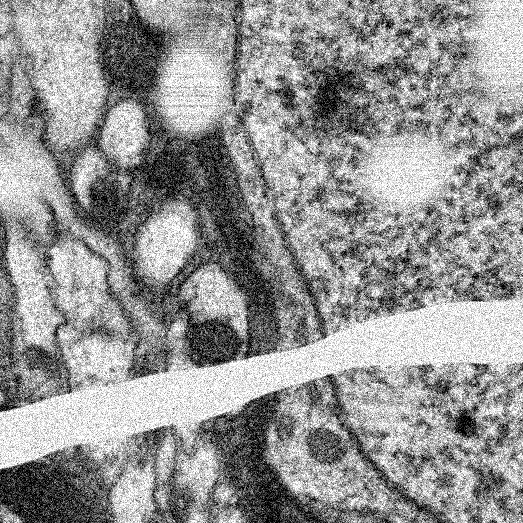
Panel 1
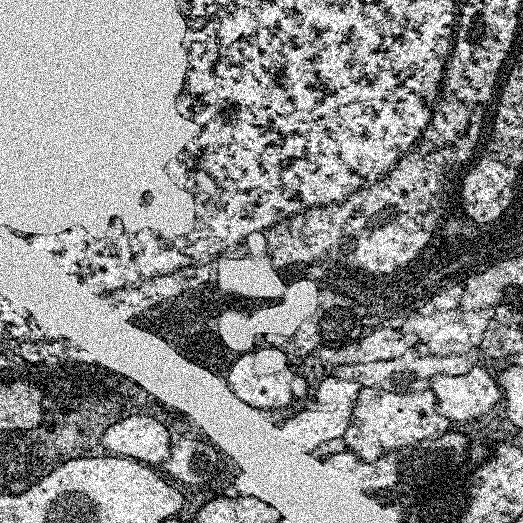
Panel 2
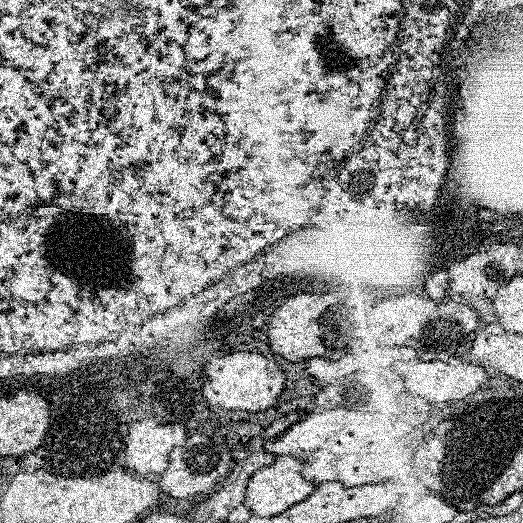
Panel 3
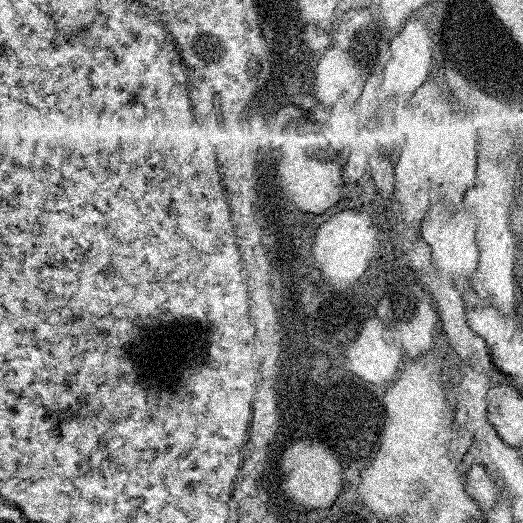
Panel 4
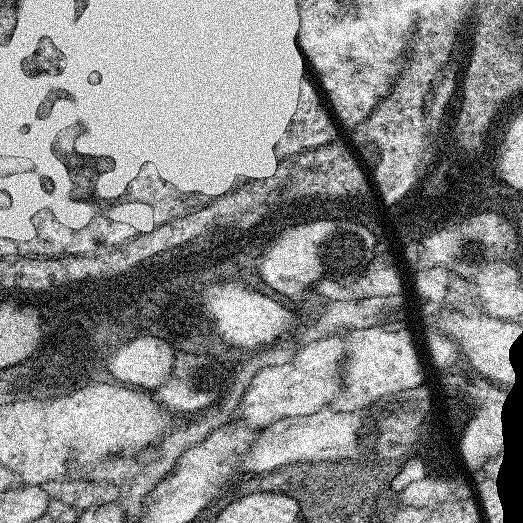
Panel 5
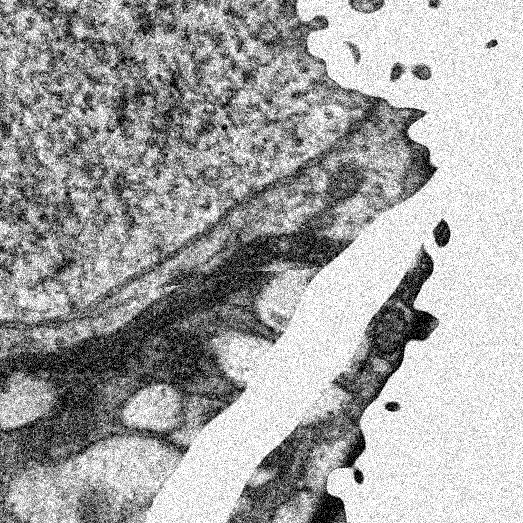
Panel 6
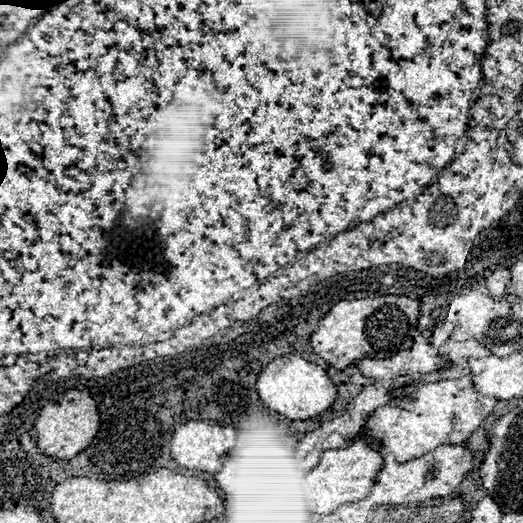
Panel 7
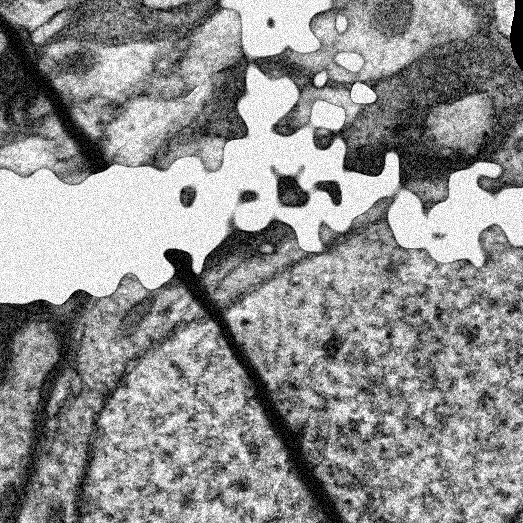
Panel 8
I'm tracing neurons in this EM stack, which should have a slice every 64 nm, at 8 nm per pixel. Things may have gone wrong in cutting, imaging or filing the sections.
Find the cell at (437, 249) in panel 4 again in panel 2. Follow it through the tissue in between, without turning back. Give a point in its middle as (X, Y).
(323, 422)

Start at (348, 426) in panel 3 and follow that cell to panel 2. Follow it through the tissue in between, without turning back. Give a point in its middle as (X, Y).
(384, 421)

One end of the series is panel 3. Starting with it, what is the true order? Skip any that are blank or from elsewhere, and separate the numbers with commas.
3, 4, 7, 1, 5, 6, 8, 2

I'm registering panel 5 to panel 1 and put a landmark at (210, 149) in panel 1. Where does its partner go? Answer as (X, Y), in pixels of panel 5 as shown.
(147, 275)

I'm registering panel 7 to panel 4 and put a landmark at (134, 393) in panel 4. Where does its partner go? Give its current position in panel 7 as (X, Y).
(84, 230)

